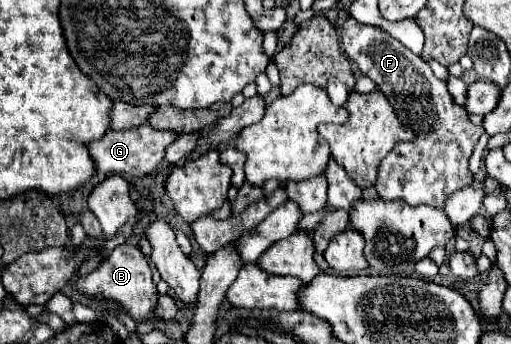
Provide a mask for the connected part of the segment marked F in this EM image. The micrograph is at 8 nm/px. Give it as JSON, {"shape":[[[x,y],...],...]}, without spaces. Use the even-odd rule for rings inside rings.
{"shape":[[[349,17],[345,21],[345,35],[341,35],[345,55],[357,63],[377,89],[387,97],[395,109],[399,121],[413,131],[411,141],[397,143],[389,155],[381,161],[375,189],[381,199],[403,199],[409,205],[441,207],[445,197],[457,189],[465,189],[473,183],[469,171],[469,157],[483,133],[469,121],[469,113],[463,105],[455,103],[447,91],[447,83],[437,79],[431,67],[417,55],[413,55],[401,41],[375,25],[363,25]]]}

